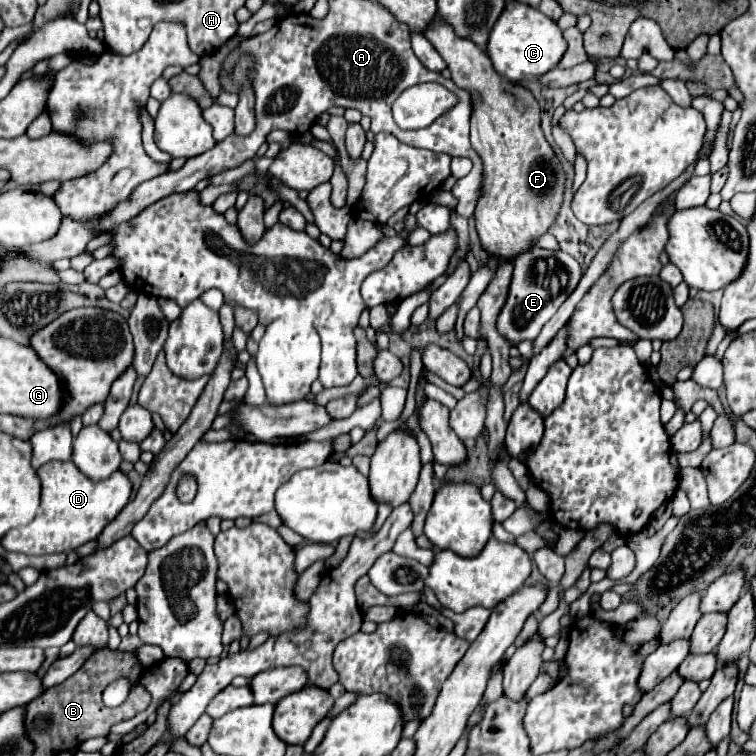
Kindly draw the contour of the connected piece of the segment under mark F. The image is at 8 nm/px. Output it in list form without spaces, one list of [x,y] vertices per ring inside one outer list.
[[[436,16],[436,20],[428,26],[424,34],[430,40],[430,44],[438,50],[438,54],[444,58],[444,62],[448,64],[454,84],[470,90],[472,94],[474,112],[472,112],[472,124],[470,124],[470,142],[472,142],[472,148],[482,158],[482,166],[484,166],[482,188],[480,188],[480,196],[478,196],[476,212],[474,212],[476,230],[478,230],[482,248],[490,256],[498,258],[498,262],[510,262],[516,256],[524,254],[524,250],[532,250],[536,246],[536,240],[554,226],[562,200],[564,200],[566,172],[560,160],[554,160],[556,154],[540,130],[540,108],[530,90],[502,78],[492,68],[492,62],[484,54],[484,50],[480,50],[470,40],[458,38],[454,30],[446,26],[446,22],[440,16]]]

